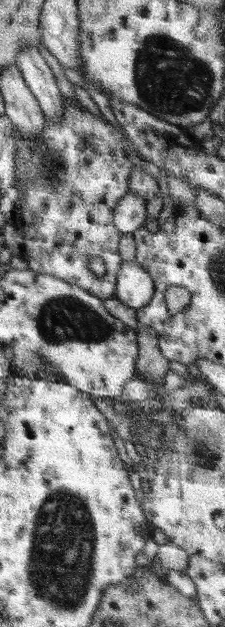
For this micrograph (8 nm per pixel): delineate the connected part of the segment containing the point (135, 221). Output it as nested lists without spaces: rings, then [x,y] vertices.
[[[130,193],[116,209],[116,226],[124,233],[135,233],[147,223],[147,203],[138,193]]]

